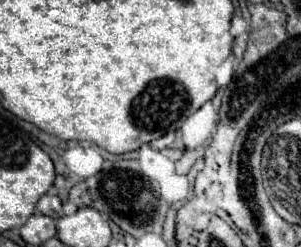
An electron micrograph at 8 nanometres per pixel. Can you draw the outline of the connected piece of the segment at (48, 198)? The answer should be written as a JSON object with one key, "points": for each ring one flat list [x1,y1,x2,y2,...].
{"points":[[51,194,41,196,39,202,37,202,37,212,39,214,45,214,49,218,61,216,63,212,61,212,61,200,59,200,59,196,51,196]]}

